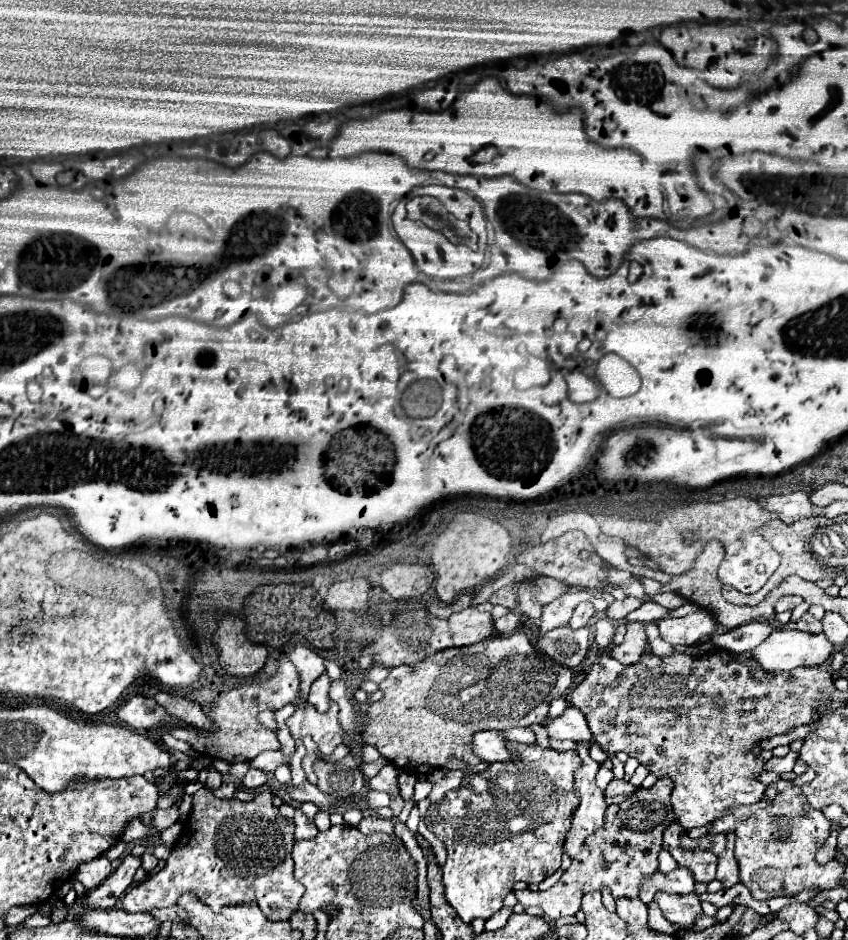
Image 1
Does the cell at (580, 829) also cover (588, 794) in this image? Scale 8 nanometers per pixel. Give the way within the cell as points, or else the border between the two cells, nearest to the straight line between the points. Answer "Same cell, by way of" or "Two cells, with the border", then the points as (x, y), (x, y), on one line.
Same cell, by way of (583, 812)

